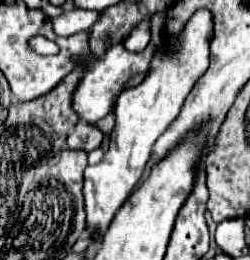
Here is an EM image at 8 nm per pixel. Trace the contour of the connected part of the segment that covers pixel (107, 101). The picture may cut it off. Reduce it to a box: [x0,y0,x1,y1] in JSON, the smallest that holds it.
[73,44,155,124]

